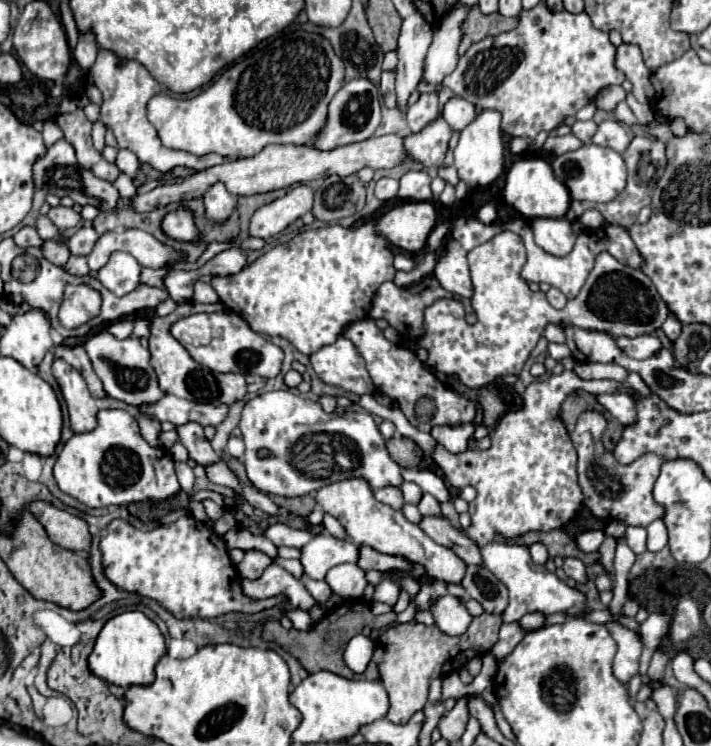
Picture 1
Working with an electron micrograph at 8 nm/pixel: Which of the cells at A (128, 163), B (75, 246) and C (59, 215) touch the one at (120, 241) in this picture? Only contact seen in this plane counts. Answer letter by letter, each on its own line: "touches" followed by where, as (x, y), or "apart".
A: apart
B: touches (93, 246)
C: apart

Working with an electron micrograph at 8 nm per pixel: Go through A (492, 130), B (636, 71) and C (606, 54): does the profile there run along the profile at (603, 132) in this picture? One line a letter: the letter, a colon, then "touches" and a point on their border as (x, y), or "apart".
A: apart
B: apart
C: apart

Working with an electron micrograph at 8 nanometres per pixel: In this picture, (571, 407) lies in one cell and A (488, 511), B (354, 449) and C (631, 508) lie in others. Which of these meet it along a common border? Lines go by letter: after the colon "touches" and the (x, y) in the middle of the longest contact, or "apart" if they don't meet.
A: touches (563, 401)
B: apart
C: touches (581, 414)

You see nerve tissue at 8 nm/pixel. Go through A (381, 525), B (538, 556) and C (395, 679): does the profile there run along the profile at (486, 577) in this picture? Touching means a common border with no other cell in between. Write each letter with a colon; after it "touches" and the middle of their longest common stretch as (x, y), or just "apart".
A: touches (464, 575)
B: apart
C: touches (492, 613)

